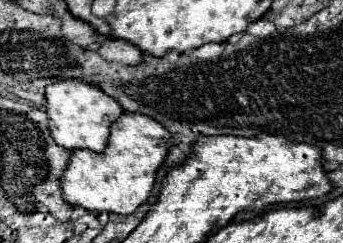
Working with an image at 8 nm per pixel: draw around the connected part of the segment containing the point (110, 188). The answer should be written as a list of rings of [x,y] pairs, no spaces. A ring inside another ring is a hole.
[[[122,113],[120,119],[112,123],[108,145],[102,153],[88,153],[88,151],[74,151],[68,159],[66,171],[60,177],[60,189],[64,195],[64,201],[72,207],[82,207],[88,213],[118,213],[118,215],[130,215],[134,213],[150,195],[156,171],[164,157],[168,155],[168,137],[170,133],[160,127],[150,117],[144,117],[140,113]]]

